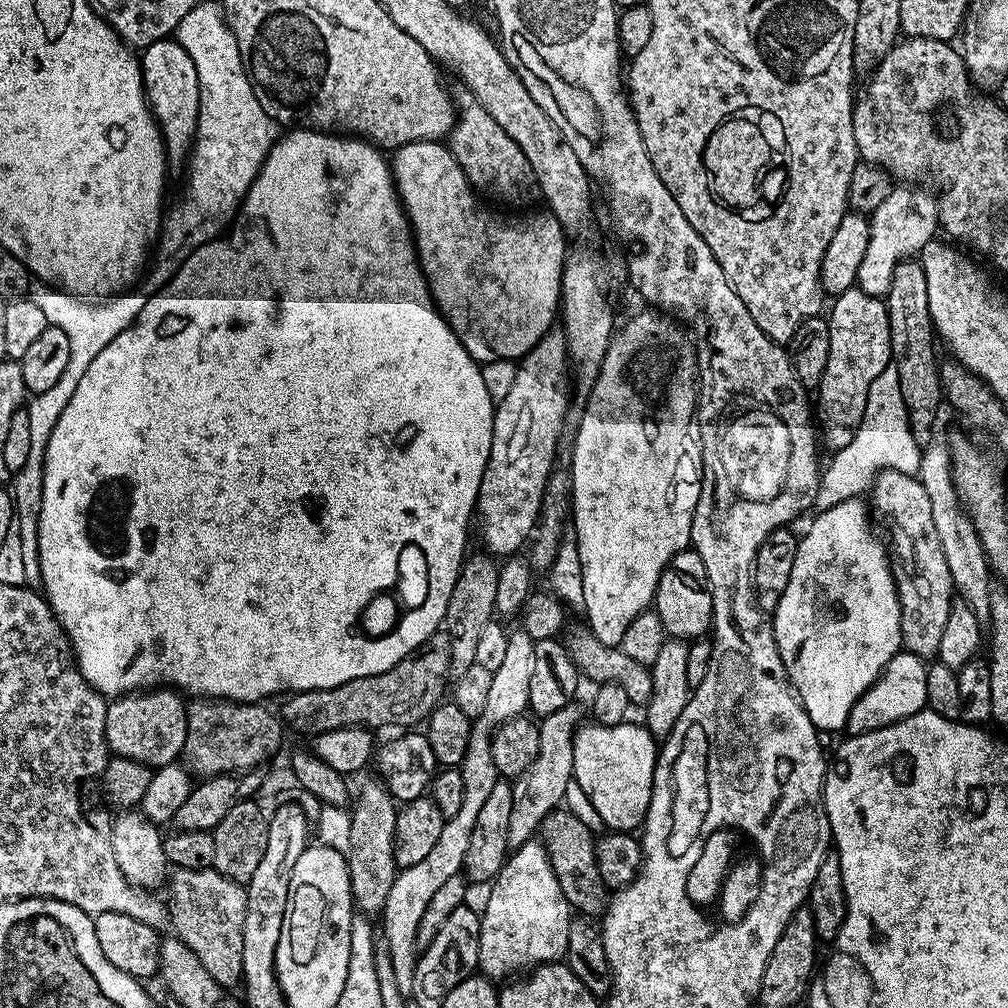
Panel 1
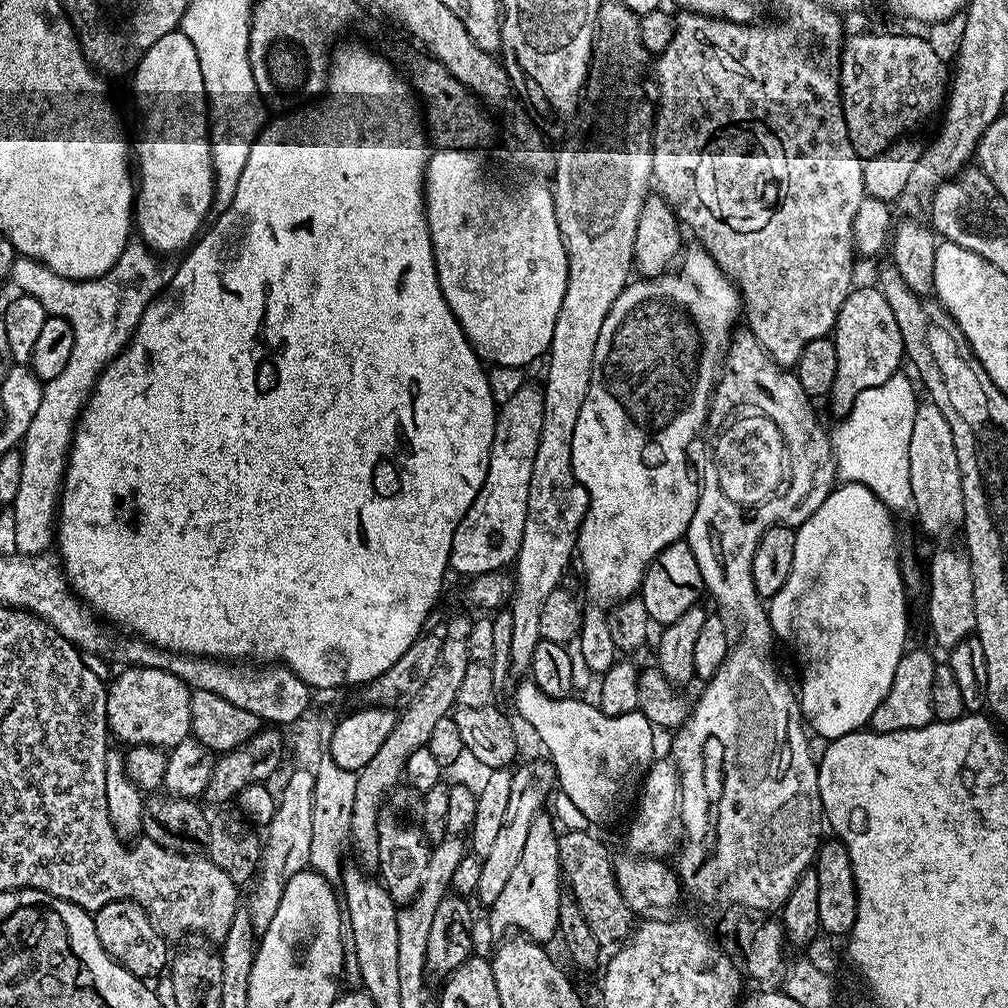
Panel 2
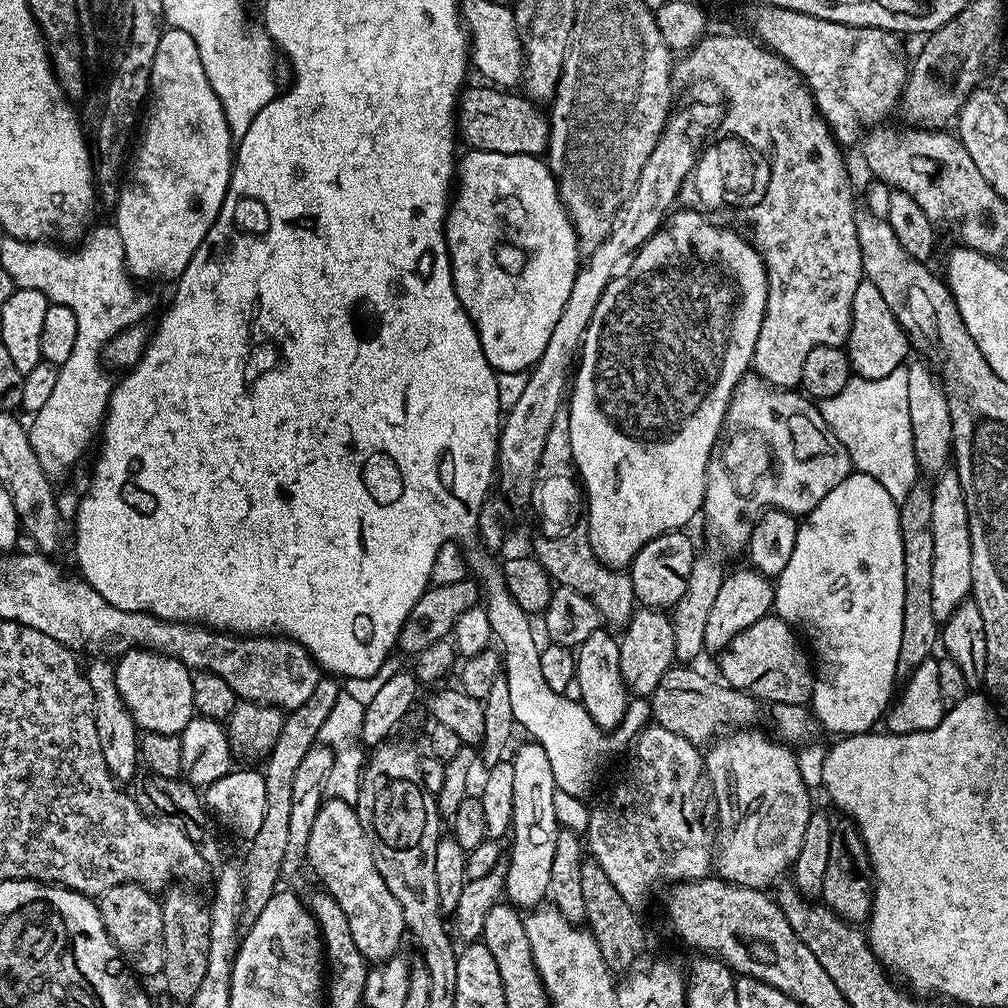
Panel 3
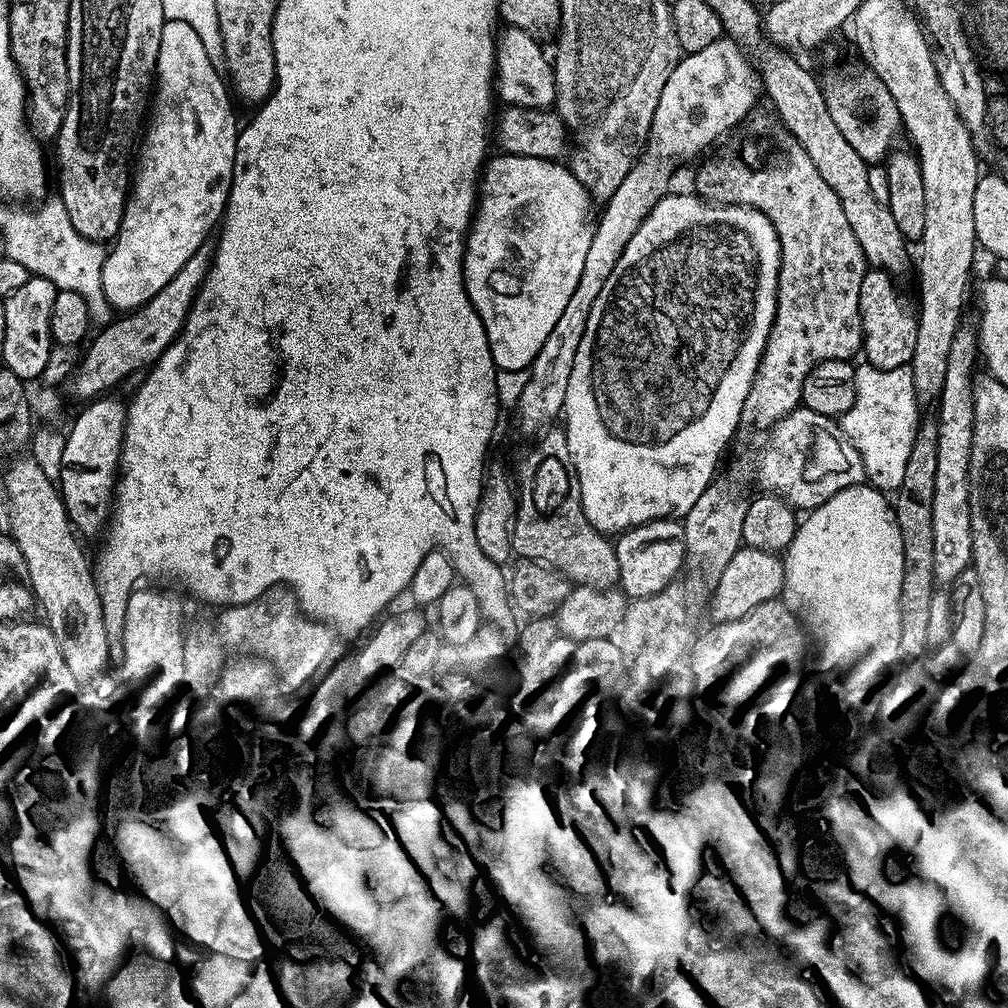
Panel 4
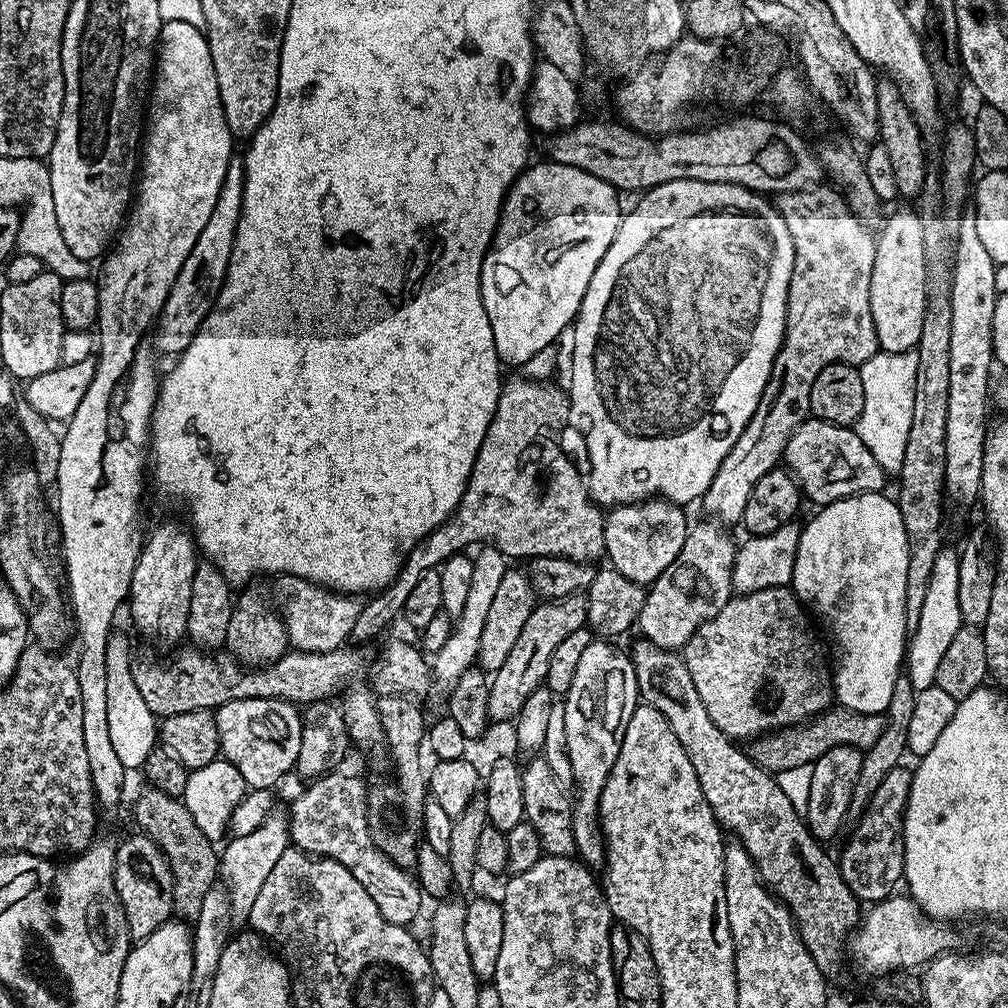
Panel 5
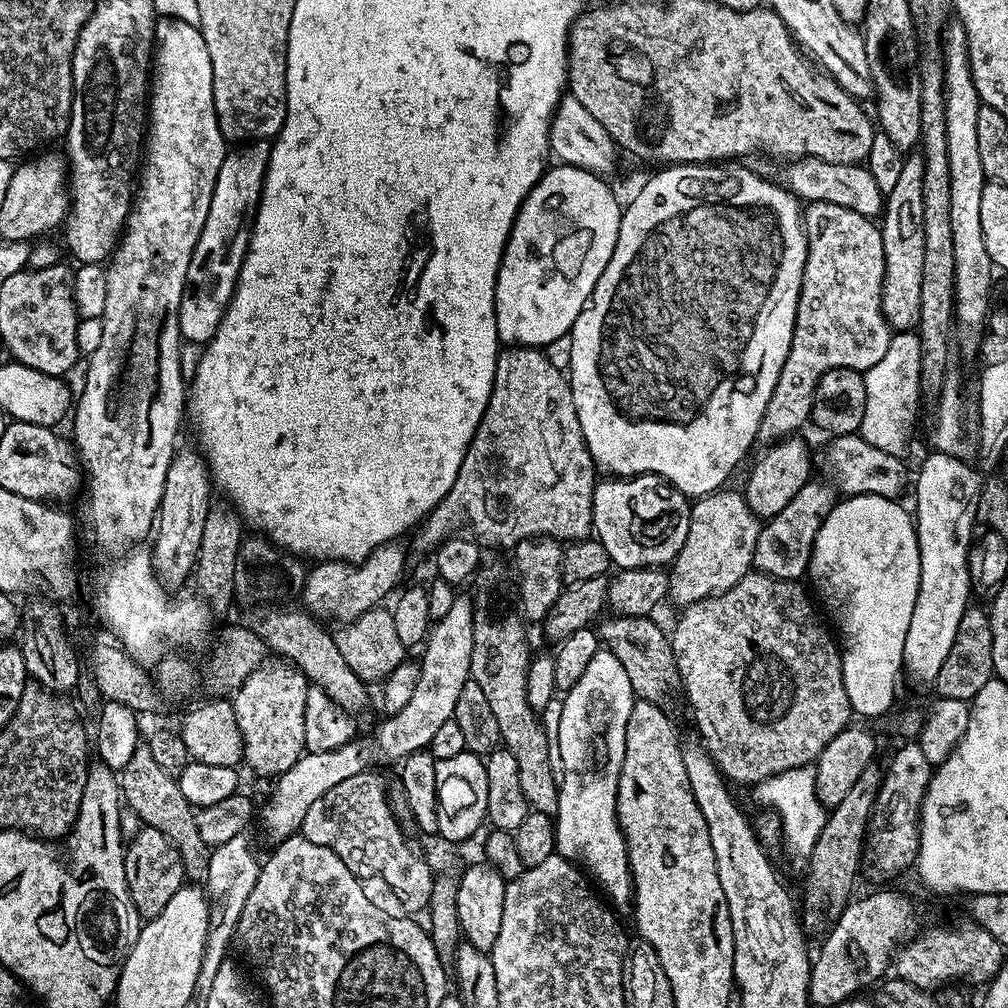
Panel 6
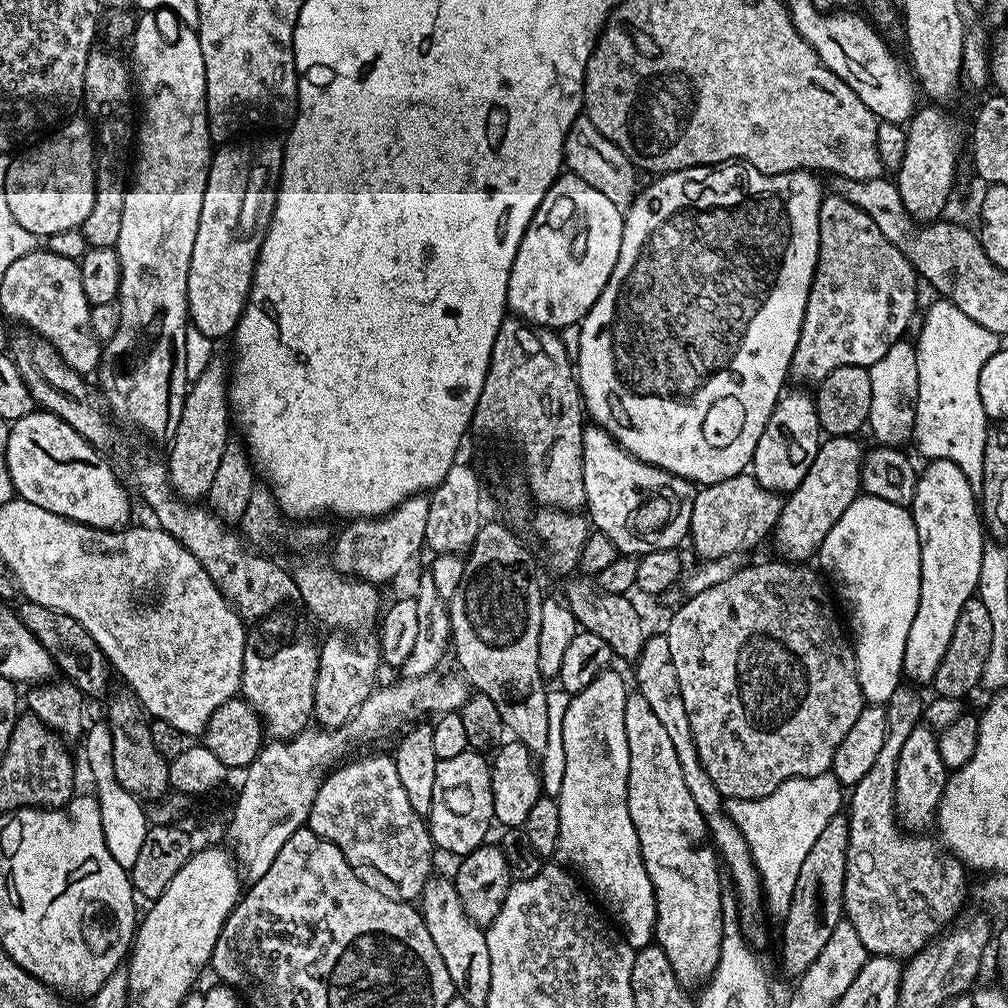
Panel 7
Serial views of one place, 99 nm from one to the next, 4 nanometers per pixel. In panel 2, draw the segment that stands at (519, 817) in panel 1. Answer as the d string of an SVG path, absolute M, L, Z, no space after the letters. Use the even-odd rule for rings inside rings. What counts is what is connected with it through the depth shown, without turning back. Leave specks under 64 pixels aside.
M542 758L534 760L520 768L516 768L512 773L509 805L506 806L505 817L502 818L501 830L497 833L490 853L481 859L482 873L479 874L478 886L476 887L476 898L490 906L498 900L498 895L502 894L503 887L506 886L507 879L510 878L511 871L523 853L526 846L527 835L530 832L530 825L534 818L541 813L541 808L548 796L550 788L555 785L556 770L551 761Z

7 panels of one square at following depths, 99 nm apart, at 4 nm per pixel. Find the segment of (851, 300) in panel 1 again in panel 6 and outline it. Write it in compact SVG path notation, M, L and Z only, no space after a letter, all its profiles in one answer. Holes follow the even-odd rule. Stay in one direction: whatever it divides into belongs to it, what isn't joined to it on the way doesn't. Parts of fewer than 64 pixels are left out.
M920 154L905 155L894 190L886 194L880 237L884 247L884 286L882 312L888 327L896 332L913 331L920 323L922 310L922 250L926 234L922 230L922 182L924 157Z

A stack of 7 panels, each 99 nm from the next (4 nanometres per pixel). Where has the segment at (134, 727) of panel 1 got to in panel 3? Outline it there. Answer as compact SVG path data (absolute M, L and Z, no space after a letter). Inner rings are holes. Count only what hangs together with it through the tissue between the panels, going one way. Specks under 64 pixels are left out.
M133 648L125 656L119 657L114 667L118 692L122 694L122 702L126 702L126 710L130 710L137 729L141 733L180 736L194 717L193 673L190 669L161 652L142 648Z

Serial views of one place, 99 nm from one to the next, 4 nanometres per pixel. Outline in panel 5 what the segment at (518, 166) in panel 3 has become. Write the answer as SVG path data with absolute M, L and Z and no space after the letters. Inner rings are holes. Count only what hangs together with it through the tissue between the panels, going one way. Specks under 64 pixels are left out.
M551 162L543 163L533 163L525 168L521 172L520 177L512 183L512 189L509 190L504 198L504 208L500 212L500 221L496 227L492 244L489 246L486 258L482 262L482 274L480 275L482 306L486 306L486 318L490 318L490 330L494 330L496 353L501 365L504 366L508 366L508 364L523 366L527 360L534 358L534 354L538 354L538 350L553 347L557 343L555 340L564 331L564 335L569 331L570 325L575 321L576 315L580 312L582 298L590 286L590 278L594 278L594 270L598 270L598 262L602 262L606 250L614 242L614 234L620 229L620 221L622 219L619 200L621 197L618 195L617 189L610 187L605 180L589 172L578 170L574 166L553 164Z

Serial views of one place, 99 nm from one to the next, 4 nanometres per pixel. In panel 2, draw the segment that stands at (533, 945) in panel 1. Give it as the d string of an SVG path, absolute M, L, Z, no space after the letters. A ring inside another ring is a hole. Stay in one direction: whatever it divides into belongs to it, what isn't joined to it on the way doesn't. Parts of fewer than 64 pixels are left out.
M539 814L530 825L526 846L511 871L502 894L490 905L492 928L499 934L515 930L537 942L548 942L558 932L558 906L562 895L560 836L546 814ZM561 888L561 889L560 889ZM508 928L508 929L507 929Z

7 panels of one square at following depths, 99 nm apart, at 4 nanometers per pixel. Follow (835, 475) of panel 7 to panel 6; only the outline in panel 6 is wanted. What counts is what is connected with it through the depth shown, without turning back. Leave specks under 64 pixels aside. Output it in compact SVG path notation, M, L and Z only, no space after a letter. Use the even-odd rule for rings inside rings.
M809 478L790 498L783 510L778 510L761 527L758 534L758 542L754 546L754 558L752 567L757 572L765 572L768 576L777 576L780 580L805 579L808 571L808 563L814 550L814 538L818 538L818 530L822 530L822 522L830 514L830 510L838 502L838 492L827 479L816 480Z

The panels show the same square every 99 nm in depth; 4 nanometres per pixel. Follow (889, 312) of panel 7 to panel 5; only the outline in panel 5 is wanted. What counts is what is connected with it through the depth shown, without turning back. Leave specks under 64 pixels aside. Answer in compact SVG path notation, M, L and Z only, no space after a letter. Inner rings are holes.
M816 186L811 190L803 192L781 192L774 200L776 209L782 214L782 218L786 222L786 230L790 230L790 238L794 238L794 270L790 274L790 286L788 287L786 318L784 319L784 340L780 344L778 354L774 358L774 366L770 370L770 378L762 390L762 398L758 402L758 410L754 410L754 418L750 418L750 422L746 426L746 430L742 430L738 442L734 442L730 454L726 454L726 458L722 458L722 466L718 466L718 474L714 474L714 482L710 482L710 486L702 498L702 505L704 504L705 510L709 512L705 513L713 521L719 522L724 526L739 525L743 521L746 502L750 502L750 493L754 491L754 486L758 486L762 474L766 474L771 468L777 467L781 463L784 448L790 442L794 430L798 430L798 426L802 421L809 419L810 386L814 382L814 378L818 378L818 374L822 374L822 370L831 364L850 364L853 366L865 364L878 351L874 318L870 314L870 274L874 274L874 254L876 253L877 237L873 233L872 236L868 233L867 228L869 227L849 210L847 199L835 187L832 187L833 189L824 187Z

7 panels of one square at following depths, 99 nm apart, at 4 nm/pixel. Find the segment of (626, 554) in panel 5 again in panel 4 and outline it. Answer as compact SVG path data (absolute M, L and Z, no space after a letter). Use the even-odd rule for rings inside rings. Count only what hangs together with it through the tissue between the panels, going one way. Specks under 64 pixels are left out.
M679 519L651 520L649 524L640 524L637 528L629 528L615 541L618 570L620 571L619 587L625 596L637 600L650 594L658 594L677 579L676 575L686 564L684 550L684 525Z

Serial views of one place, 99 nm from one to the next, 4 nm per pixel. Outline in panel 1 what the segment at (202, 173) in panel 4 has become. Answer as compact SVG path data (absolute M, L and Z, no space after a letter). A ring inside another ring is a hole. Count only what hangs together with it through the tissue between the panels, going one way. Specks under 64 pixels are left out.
M165 38L143 49L140 68L144 71L144 94L148 97L148 107L164 139L164 148L168 151L169 161L187 161L192 151L192 141L196 138L198 110L200 109L200 83L198 70L194 70L194 58L186 54L184 47L174 38Z

